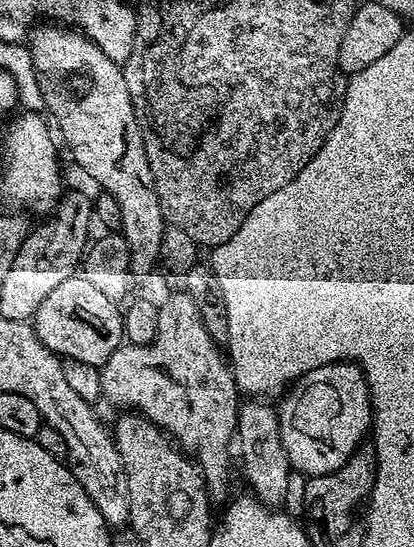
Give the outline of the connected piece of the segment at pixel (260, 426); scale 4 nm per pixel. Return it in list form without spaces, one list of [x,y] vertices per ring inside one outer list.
[[[247,399],[239,406],[239,423],[237,426],[237,457],[243,460],[243,473],[251,484],[250,492],[260,505],[279,507],[291,489],[293,470],[289,463],[289,455],[285,455],[285,443],[281,443],[281,427],[276,406],[266,405],[263,399]]]

